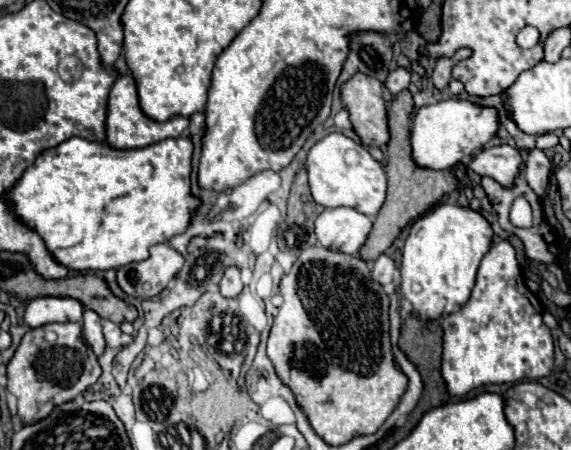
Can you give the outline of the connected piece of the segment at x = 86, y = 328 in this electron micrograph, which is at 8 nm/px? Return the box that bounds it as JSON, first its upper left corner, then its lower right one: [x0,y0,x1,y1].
[82,311,106,355]

